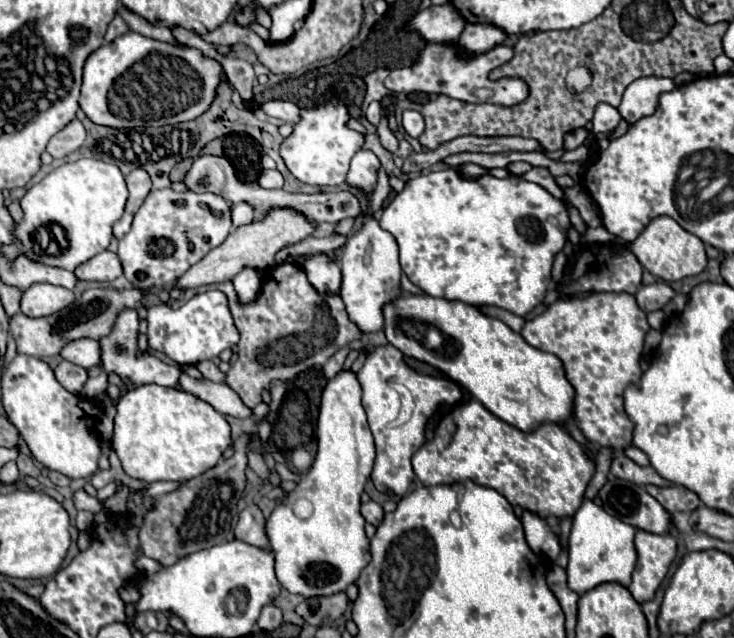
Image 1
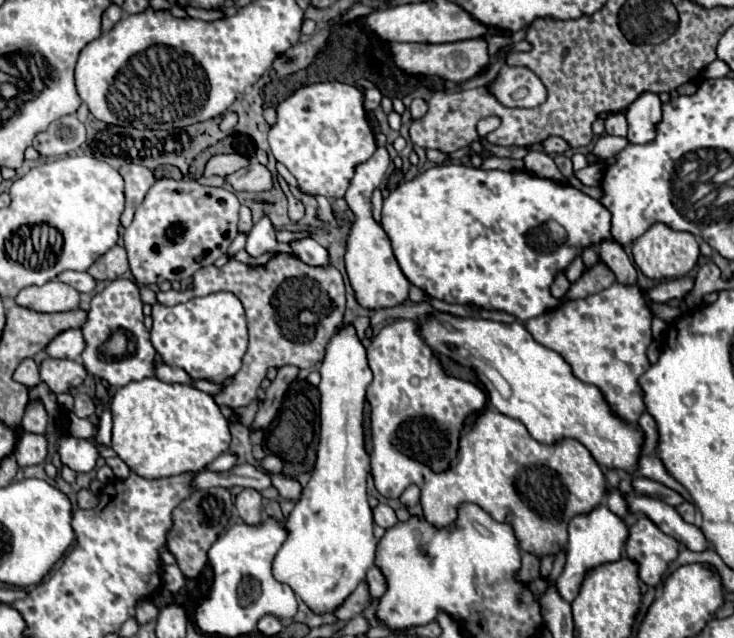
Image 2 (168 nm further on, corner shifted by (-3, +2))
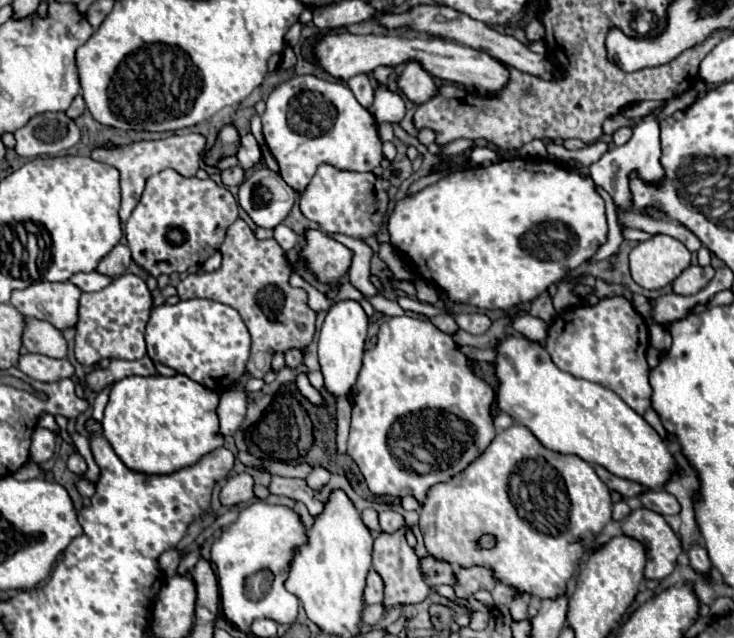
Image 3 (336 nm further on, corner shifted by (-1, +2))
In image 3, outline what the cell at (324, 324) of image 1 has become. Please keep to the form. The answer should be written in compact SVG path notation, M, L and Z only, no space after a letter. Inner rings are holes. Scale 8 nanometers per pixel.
M236 220L226 230L220 254L222 264L218 270L202 276L190 274L178 282L178 298L208 298L236 308L252 336L248 372L254 378L262 378L270 370L274 352L286 352L290 348L304 350L310 344L314 336L316 312L308 308L308 294L304 288L292 288L288 284L292 268L274 238L258 240L244 220Z

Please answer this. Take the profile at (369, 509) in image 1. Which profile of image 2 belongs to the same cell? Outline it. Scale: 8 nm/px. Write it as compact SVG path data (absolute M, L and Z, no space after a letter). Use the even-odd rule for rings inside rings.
M378 504L378 506L374 508L374 522L376 522L378 526L382 526L382 528L390 528L390 526L394 526L398 520L396 520L396 514L394 514L394 510L392 510L390 506Z

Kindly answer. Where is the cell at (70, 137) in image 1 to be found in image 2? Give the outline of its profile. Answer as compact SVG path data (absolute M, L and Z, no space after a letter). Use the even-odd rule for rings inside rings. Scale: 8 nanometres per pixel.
M68 114L52 122L46 132L38 134L38 138L34 138L34 148L42 156L64 156L80 148L84 140L86 140L84 124L76 118L76 114Z

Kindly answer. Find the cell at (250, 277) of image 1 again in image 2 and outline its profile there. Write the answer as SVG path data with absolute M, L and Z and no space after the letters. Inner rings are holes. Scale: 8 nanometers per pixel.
M262 218L258 224L254 224L254 228L248 234L248 244L246 244L246 252L252 258L258 258L260 254L268 252L268 250L279 250L282 253L293 254L289 244L279 243L276 240L276 230L272 228L268 218Z

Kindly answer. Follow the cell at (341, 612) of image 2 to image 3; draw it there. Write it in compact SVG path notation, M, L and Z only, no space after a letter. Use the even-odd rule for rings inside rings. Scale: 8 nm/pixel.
M376 570L368 572L368 584L364 590L366 604L378 604L384 600L384 582Z

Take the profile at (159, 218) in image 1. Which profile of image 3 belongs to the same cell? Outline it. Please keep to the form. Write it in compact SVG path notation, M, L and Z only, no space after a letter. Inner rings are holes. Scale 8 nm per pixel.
M162 170L148 178L146 188L142 192L140 202L130 214L130 220L124 226L124 234L128 238L128 248L132 250L132 260L144 268L152 276L172 274L172 272L188 272L204 264L224 240L224 230L238 218L238 202L228 192L228 188L218 186L214 180L198 180L196 176L184 178L176 170Z

